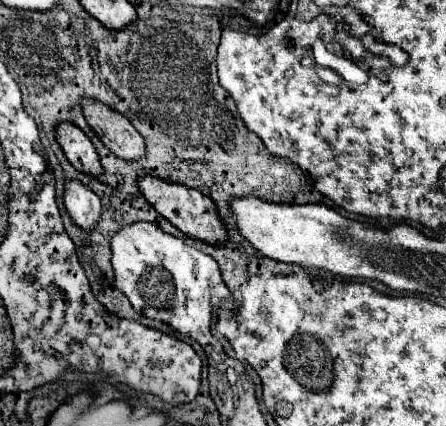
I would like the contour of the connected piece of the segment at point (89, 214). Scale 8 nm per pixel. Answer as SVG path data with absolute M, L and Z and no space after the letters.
M77 179L65 181L63 203L75 225L85 231L91 231L101 215L101 199Z

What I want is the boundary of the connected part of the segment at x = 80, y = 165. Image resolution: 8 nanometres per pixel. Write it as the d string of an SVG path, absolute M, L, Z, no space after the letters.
M61 123L55 129L57 135L57 143L61 145L63 153L67 155L69 163L79 169L81 173L87 175L101 175L101 165L99 165L99 157L97 151L93 147L93 143L89 141L89 137L77 129L77 125L73 123Z

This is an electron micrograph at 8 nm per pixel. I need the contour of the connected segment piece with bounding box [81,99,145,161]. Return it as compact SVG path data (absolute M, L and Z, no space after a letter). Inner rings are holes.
M81 101L83 117L91 129L101 129L103 135L99 137L117 157L125 161L133 161L145 155L145 141L131 125L127 117L109 109L101 101Z

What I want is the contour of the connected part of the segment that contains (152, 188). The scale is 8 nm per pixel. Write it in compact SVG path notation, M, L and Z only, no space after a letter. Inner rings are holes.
M153 175L139 177L137 187L143 193L143 197L155 207L155 211L159 215L163 215L165 219L169 219L187 237L201 239L201 241L207 241L211 245L227 241L227 233L223 229L223 223L221 223L217 211L215 211L215 203L209 201L209 197L203 195L201 191L195 191L195 189L189 189L181 183L165 181L165 179L159 179L159 177L153 177Z

